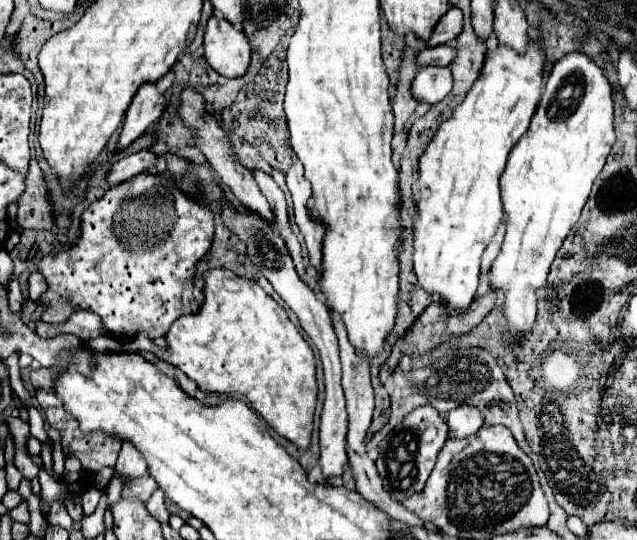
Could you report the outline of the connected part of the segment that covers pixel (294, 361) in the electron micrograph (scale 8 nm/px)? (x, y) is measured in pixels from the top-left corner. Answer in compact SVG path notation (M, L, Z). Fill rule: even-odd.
M211 269L205 273L205 303L199 313L179 317L167 333L169 349L159 349L153 339L139 333L129 345L129 351L143 351L157 355L159 359L179 367L189 379L193 379L203 393L219 393L235 399L243 399L251 409L261 415L269 427L281 437L307 449L313 433L313 415L317 405L317 381L315 381L315 355L297 327L291 323L283 307L273 301L255 281L233 275L225 269Z

